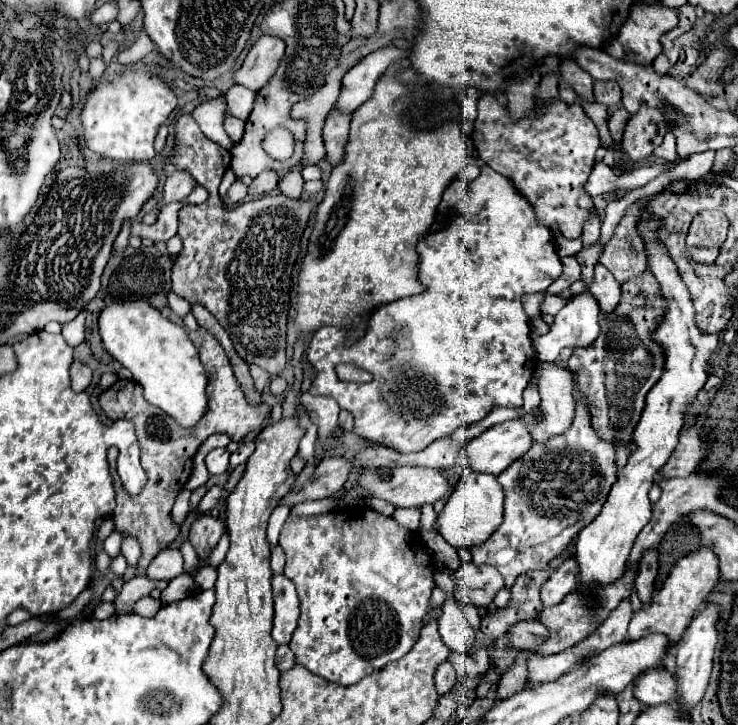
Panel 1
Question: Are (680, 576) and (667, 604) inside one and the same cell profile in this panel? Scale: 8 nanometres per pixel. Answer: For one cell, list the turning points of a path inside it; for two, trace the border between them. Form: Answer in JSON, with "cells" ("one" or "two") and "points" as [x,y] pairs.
{"cells":"one","points":[[666,596]]}

